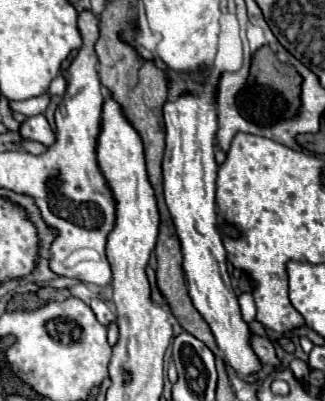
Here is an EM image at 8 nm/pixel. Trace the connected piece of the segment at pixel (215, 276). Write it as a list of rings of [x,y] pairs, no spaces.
[[[206,79],[202,87],[202,95],[192,97],[184,95],[174,103],[164,105],[164,121],[166,121],[166,151],[164,151],[164,197],[172,221],[176,225],[176,233],[182,243],[184,255],[184,273],[188,291],[194,307],[210,325],[218,349],[226,357],[226,365],[236,371],[236,375],[256,385],[260,377],[260,359],[252,353],[250,345],[250,329],[242,319],[238,299],[230,285],[230,275],[226,267],[226,249],[222,245],[222,237],[218,233],[216,219],[216,171],[218,165],[214,161],[214,145],[216,145],[216,105],[210,99],[210,83]]]

